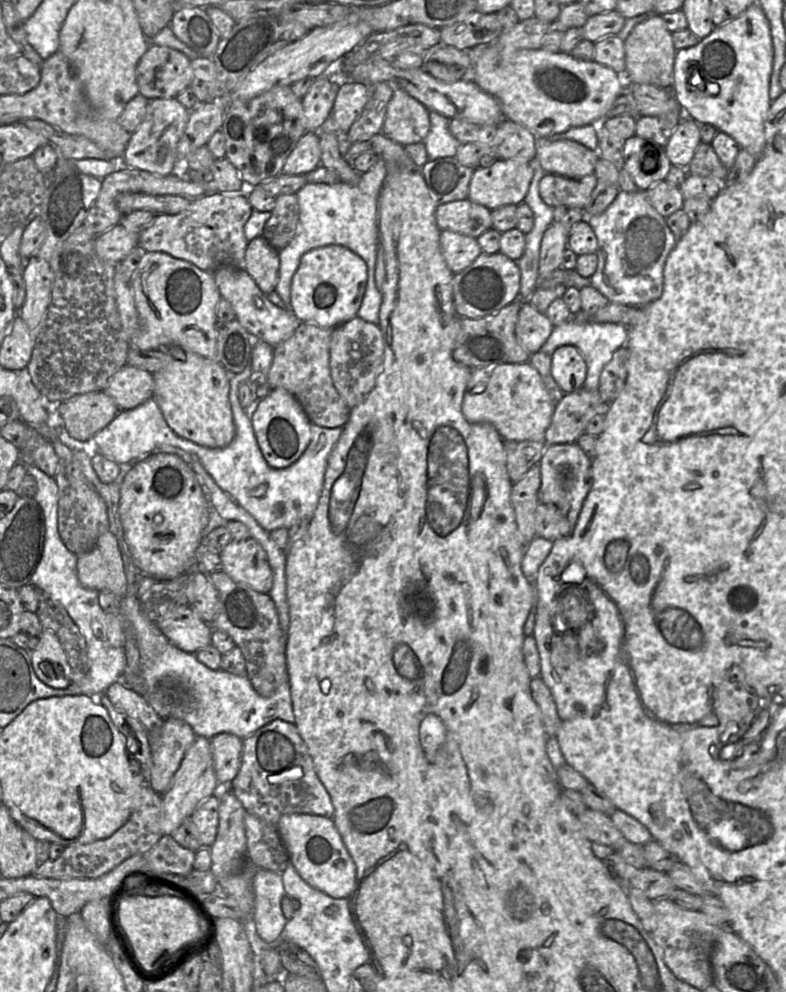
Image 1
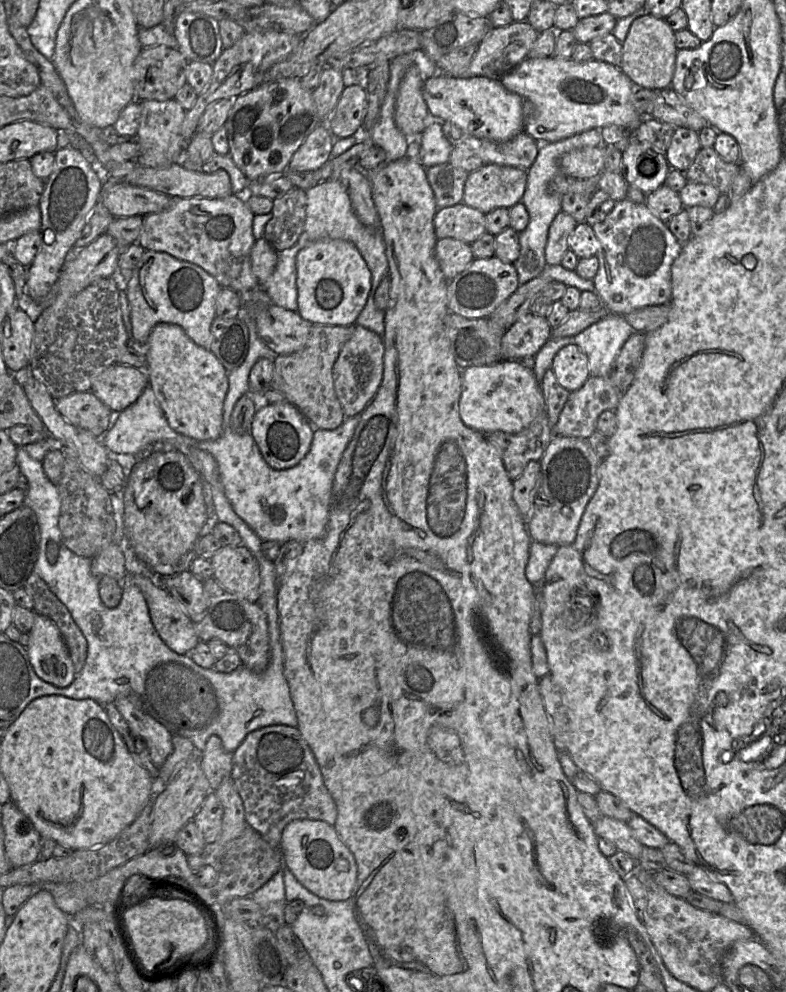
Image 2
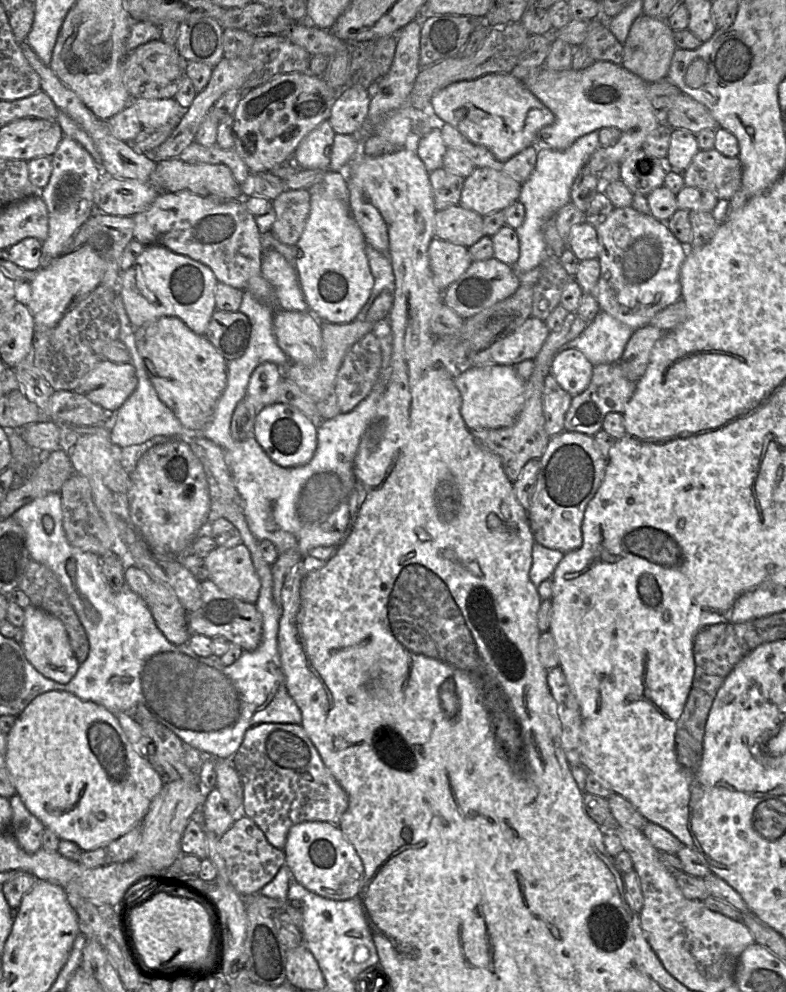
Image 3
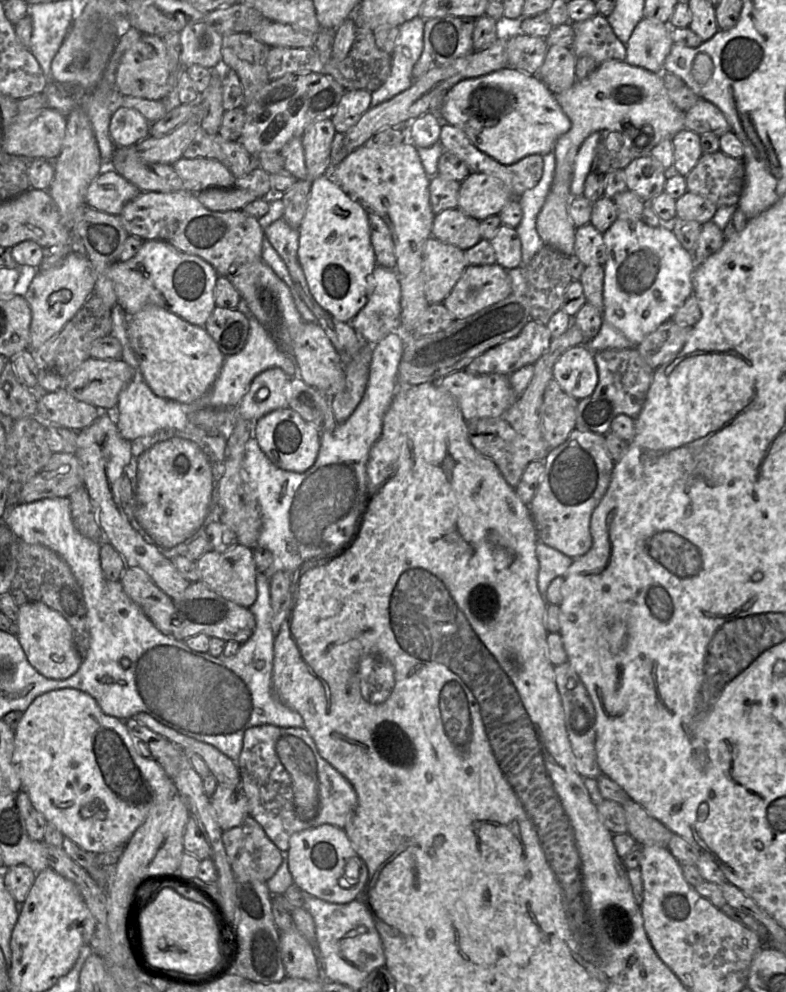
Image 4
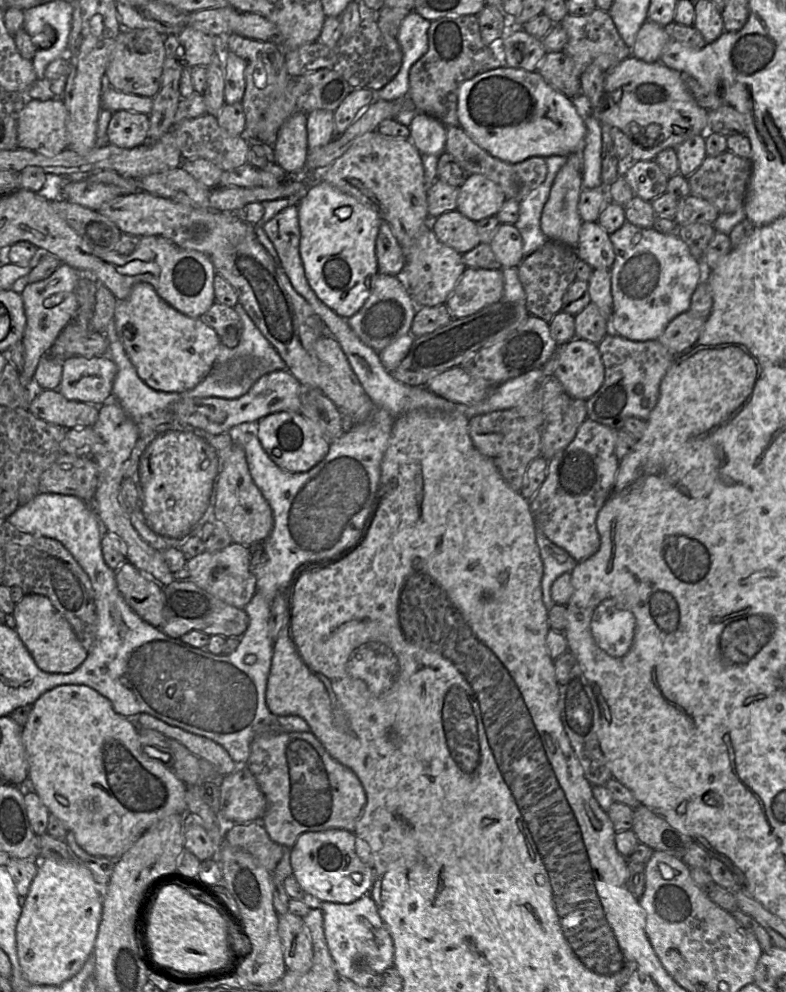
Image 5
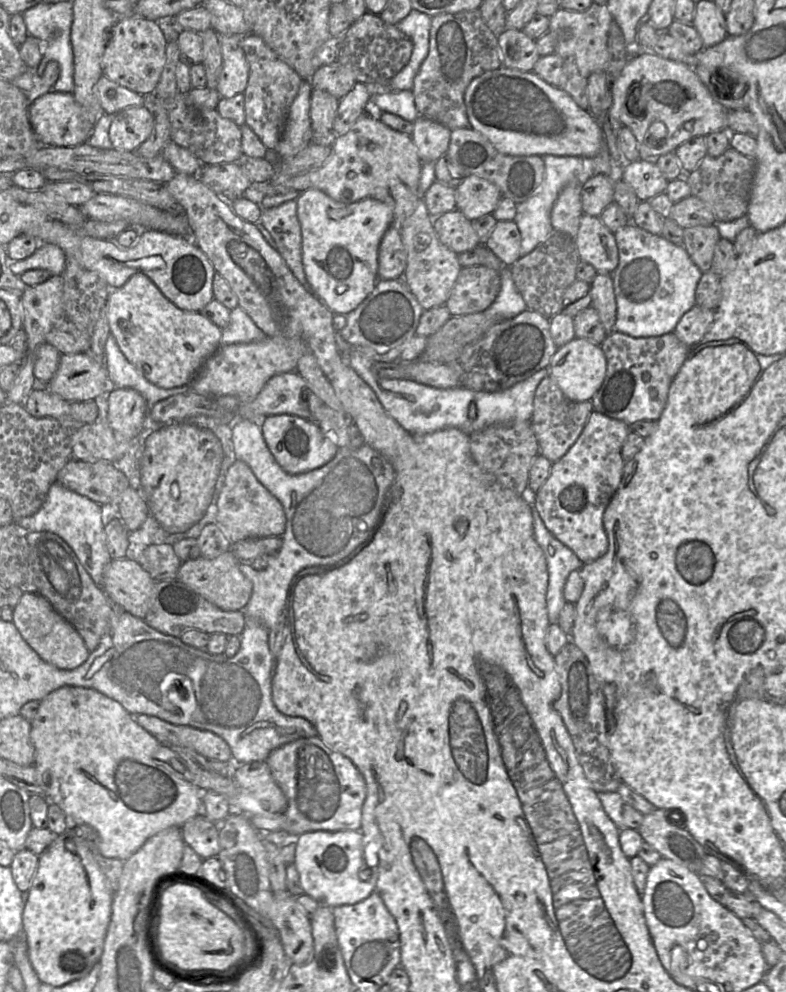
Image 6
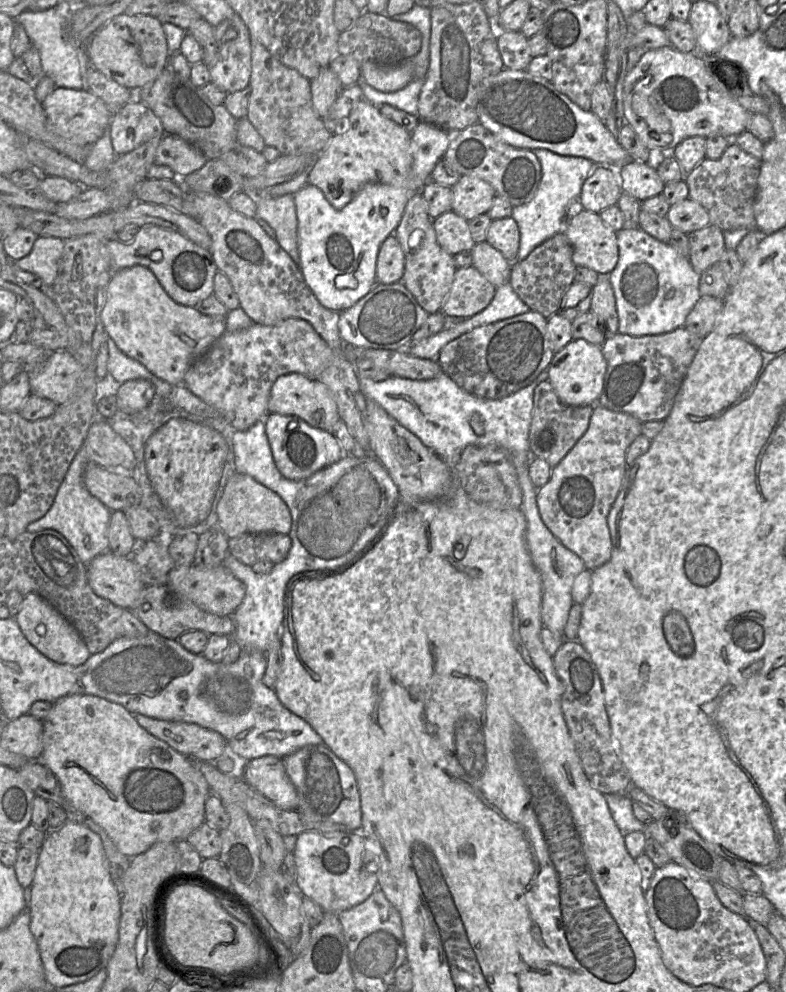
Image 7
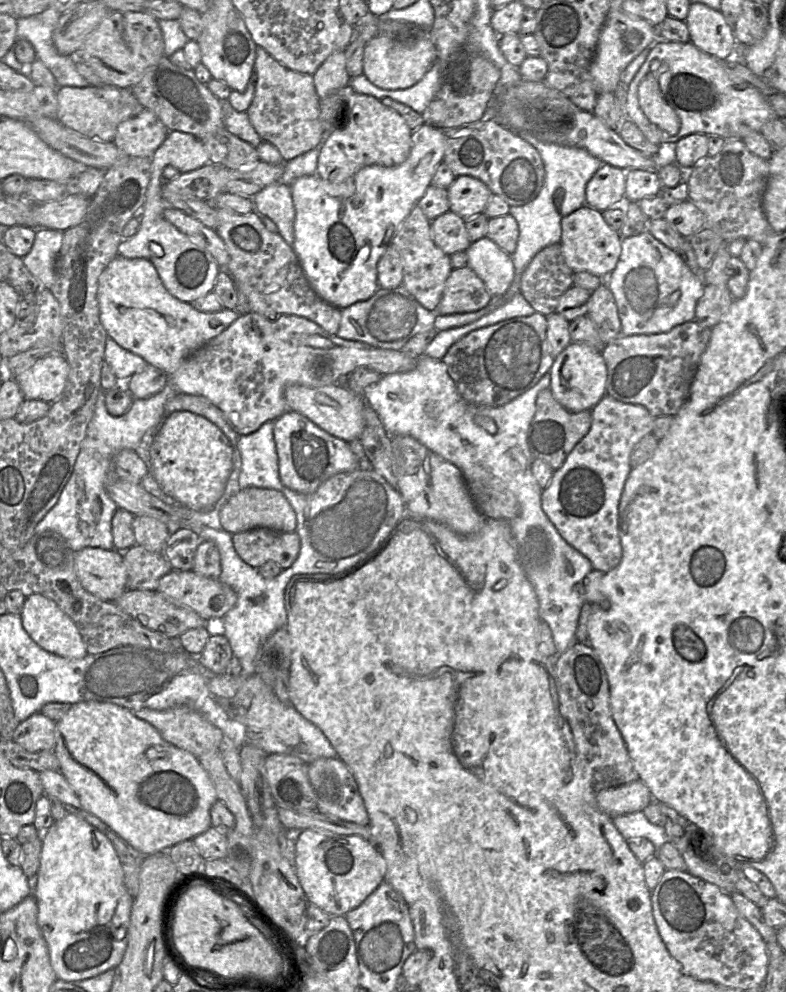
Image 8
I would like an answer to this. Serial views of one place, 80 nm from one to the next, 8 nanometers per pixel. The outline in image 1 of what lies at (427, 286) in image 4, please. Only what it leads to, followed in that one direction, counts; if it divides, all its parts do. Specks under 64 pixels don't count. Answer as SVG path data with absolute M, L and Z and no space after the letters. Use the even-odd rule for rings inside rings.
M449 230L441 231L440 244L446 263L454 274L470 266L482 253L477 238Z

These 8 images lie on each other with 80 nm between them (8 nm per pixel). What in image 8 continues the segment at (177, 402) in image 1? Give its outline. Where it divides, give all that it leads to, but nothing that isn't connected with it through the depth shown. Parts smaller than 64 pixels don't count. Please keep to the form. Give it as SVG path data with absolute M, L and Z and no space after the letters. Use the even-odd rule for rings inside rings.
M120 255L99 276L98 302L100 321L108 337L168 376L188 356L221 334L240 316L235 309L222 308L213 313L196 310L168 292L150 261Z

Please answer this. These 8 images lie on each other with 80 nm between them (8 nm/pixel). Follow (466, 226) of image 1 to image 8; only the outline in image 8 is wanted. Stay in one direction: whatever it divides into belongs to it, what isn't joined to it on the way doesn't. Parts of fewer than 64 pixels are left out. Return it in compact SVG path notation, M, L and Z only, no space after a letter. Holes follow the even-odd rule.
M451 210L431 220L433 240L448 256L459 251L466 251L472 243L465 222Z

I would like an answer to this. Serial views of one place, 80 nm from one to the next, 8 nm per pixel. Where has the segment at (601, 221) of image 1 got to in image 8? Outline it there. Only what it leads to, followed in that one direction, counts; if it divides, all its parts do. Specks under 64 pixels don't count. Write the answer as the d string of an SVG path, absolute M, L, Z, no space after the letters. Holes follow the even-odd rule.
M647 230L622 239L619 261L604 282L614 295L623 335L666 333L675 326L694 320L695 307L704 293L702 277L693 273L675 251L669 249Z

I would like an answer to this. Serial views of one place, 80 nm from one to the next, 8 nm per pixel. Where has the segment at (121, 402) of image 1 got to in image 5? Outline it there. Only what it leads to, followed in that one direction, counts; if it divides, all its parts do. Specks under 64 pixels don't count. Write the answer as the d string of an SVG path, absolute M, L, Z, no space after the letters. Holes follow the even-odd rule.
M107 356L67 357L58 391L68 400L102 406L113 398L116 364Z

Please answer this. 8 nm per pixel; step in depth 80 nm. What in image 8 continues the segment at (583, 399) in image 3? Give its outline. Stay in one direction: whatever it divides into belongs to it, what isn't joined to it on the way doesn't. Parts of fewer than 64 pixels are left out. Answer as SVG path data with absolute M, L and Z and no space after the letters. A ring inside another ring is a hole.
M692 320L666 333L619 336L602 350L607 367L606 395L623 403L642 405L654 418L676 416L689 396L711 331Z

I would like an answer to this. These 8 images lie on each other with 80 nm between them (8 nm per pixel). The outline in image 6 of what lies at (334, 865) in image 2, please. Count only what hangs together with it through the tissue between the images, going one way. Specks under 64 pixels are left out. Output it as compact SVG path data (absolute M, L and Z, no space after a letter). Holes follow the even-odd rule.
M313 831L299 835L294 864L304 894L330 909L356 904L369 897L376 889L377 858L373 853L374 867L365 876L361 875L363 869L369 868L363 857L364 846L366 844L360 831Z

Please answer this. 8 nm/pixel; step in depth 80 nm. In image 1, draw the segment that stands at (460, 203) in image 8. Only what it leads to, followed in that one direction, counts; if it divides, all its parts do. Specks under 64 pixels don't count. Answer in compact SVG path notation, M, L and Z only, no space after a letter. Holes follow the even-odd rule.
M498 159L491 166L474 170L468 199L495 210L524 202L534 175L534 163Z

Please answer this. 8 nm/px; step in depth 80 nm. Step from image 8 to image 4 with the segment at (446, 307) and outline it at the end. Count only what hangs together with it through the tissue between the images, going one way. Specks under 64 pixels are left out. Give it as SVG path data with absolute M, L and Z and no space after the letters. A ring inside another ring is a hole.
M494 263L468 265L442 302L455 319L464 319L512 294L508 271Z

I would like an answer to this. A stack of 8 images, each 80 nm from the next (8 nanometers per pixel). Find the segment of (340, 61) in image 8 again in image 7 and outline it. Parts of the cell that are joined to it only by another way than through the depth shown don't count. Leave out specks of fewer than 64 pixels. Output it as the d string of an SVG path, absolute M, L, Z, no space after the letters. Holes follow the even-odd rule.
M329 67L323 69L311 81L312 105L321 119L328 116L331 107L339 97L342 89L341 81Z

